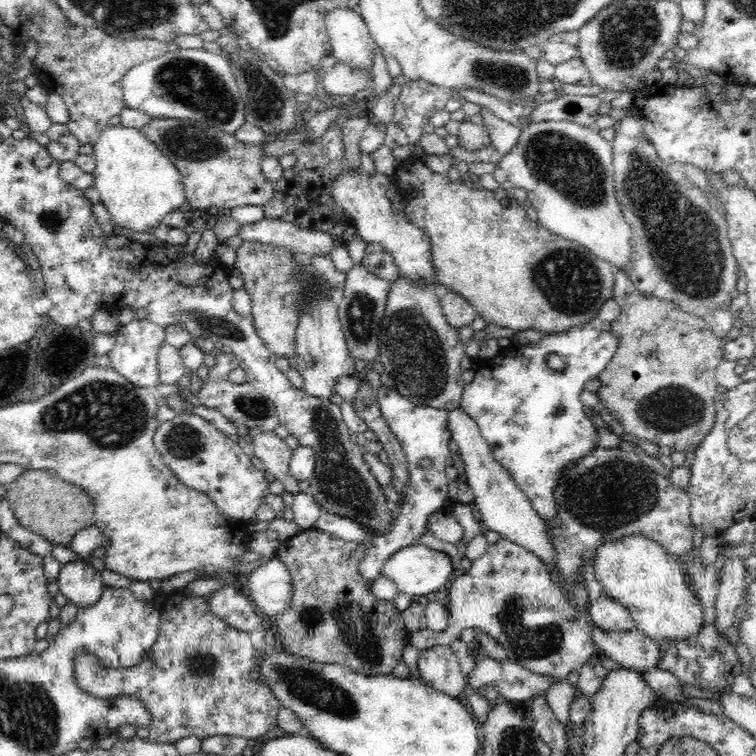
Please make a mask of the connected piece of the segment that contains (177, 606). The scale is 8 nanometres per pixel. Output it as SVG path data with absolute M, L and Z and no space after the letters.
M182 590L167 594L160 612L159 635L140 664L130 668L103 667L93 653L81 649L72 660L76 686L98 698L130 695L140 699L149 714L147 739L156 743L175 743L186 736L205 739L220 734L242 736L256 744L262 740L262 734L268 737L275 732L282 704L272 693L267 676L263 676L261 672L260 662L264 660L264 654L252 645L248 632L231 627L226 621L216 617L208 598L185 596Z

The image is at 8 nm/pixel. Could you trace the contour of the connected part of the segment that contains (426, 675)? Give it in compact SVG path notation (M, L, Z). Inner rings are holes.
M433 646L419 651L417 668L427 686L454 698L464 698L462 692L467 684L460 663L450 646Z

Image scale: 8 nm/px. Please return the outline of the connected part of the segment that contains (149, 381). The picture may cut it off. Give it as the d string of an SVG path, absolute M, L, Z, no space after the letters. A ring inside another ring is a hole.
M147 318L135 319L121 326L116 332L116 345L108 354L110 365L118 374L130 380L136 386L155 390L159 382L158 354L165 342L165 330L159 324Z

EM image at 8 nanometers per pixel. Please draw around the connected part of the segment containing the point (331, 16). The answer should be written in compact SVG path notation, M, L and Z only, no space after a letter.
M337 6L324 16L331 52L338 61L356 69L372 69L376 45L362 14L356 8Z

